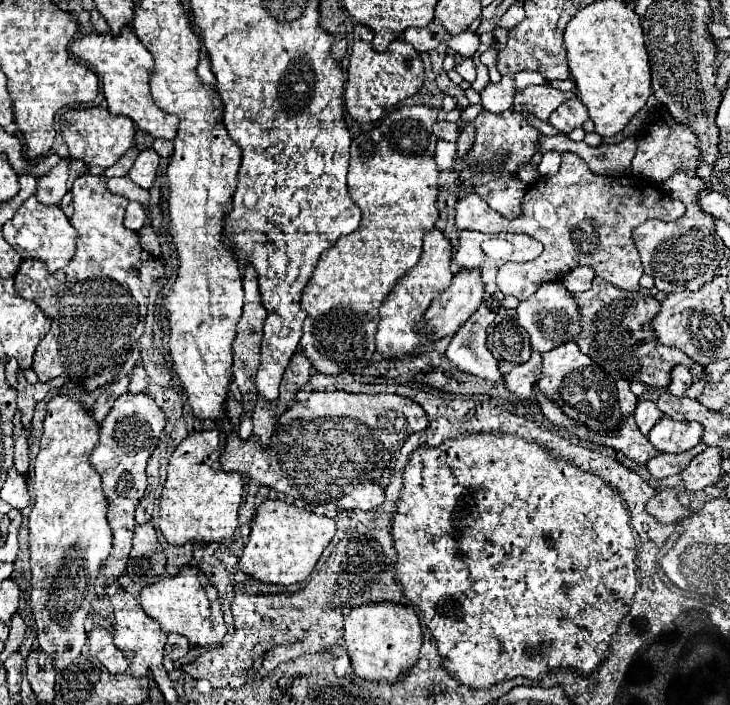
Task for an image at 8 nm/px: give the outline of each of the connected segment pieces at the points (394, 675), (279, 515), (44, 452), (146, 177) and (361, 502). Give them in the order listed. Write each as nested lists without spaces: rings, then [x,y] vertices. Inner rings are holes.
[[[377,601],[351,609],[351,613],[345,617],[345,641],[357,677],[395,683],[401,671],[407,671],[413,667],[413,663],[417,663],[423,633],[417,613],[411,607],[393,601]]]
[[[265,499],[255,519],[251,521],[251,535],[243,553],[239,557],[239,569],[259,581],[293,585],[313,571],[323,549],[335,535],[335,521],[329,517],[319,517],[313,511],[299,509],[281,499]]]
[[[55,395],[49,403],[47,403],[47,417],[45,417],[45,427],[43,427],[43,435],[41,435],[41,449],[39,455],[35,459],[35,489],[33,489],[33,499],[35,499],[35,507],[31,511],[29,517],[29,553],[31,553],[31,609],[37,621],[37,639],[39,639],[39,653],[43,655],[43,659],[53,659],[57,669],[65,669],[69,663],[73,663],[73,659],[77,659],[81,655],[81,647],[87,641],[87,633],[85,633],[85,619],[87,613],[91,609],[91,599],[95,597],[95,577],[99,573],[99,565],[105,561],[105,557],[111,551],[111,527],[107,523],[107,497],[103,495],[101,489],[101,475],[91,467],[89,463],[89,455],[95,447],[99,439],[99,425],[93,419],[93,415],[77,401],[71,399],[67,395]]]
[[[145,149],[139,153],[139,157],[135,159],[133,167],[129,169],[127,177],[139,185],[141,189],[151,189],[153,181],[155,181],[155,173],[159,167],[159,155],[153,149]]]
[[[375,481],[357,483],[349,493],[333,499],[339,509],[375,509],[383,503],[383,489]]]

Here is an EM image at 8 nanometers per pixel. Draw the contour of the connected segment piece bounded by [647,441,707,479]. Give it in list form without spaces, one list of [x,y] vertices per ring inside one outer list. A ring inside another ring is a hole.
[[[701,441],[697,447],[693,447],[693,449],[685,451],[685,453],[679,453],[679,455],[659,453],[657,457],[649,459],[647,469],[649,469],[649,473],[651,473],[653,477],[657,477],[657,479],[665,479],[665,477],[669,477],[669,475],[677,475],[677,473],[681,473],[681,471],[689,465],[689,461],[691,461],[693,457],[697,457],[705,447],[707,447],[707,445]]]

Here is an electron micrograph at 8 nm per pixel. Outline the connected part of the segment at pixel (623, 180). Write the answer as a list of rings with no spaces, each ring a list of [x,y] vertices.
[[[563,153],[561,169],[553,177],[541,177],[535,181],[527,195],[525,195],[525,211],[521,219],[501,219],[481,197],[473,195],[473,231],[479,233],[527,233],[533,239],[543,243],[543,253],[529,263],[509,263],[501,267],[497,275],[497,283],[505,295],[513,295],[519,301],[525,301],[531,297],[541,283],[545,281],[561,281],[567,273],[571,273],[579,265],[591,265],[595,267],[597,275],[603,277],[605,281],[617,285],[619,289],[625,291],[637,291],[639,279],[643,275],[643,267],[637,255],[637,249],[633,247],[631,241],[631,231],[633,227],[645,223],[647,219],[661,219],[661,221],[677,221],[685,213],[685,205],[677,199],[667,197],[657,185],[649,183],[647,179],[641,179],[639,175],[633,173],[623,173],[623,175],[595,175],[589,171],[585,161],[573,153]]]

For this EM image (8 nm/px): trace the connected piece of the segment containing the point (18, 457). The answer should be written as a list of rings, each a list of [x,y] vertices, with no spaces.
[[[19,413],[13,419],[15,425],[15,469],[27,473],[29,469],[29,455],[27,455],[27,431],[19,421]]]

